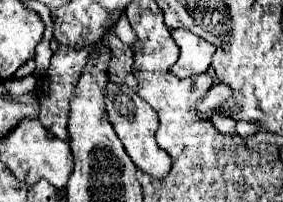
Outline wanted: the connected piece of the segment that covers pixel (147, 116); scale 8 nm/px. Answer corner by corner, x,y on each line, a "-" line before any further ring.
109,81
105,85
105,109
109,115
109,121
117,133
117,137
123,141
127,155
133,159
133,163
143,169
145,173
153,177
165,177
171,167
169,155
155,143
155,131
159,129
159,117
157,113
137,95
137,91
129,85
119,85

